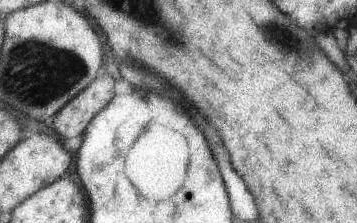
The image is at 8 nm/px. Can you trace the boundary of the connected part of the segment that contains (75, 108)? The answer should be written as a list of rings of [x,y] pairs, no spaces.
[[[98,78],[57,112],[50,123],[53,131],[63,140],[86,132],[92,119],[108,106],[114,94],[114,78]]]

